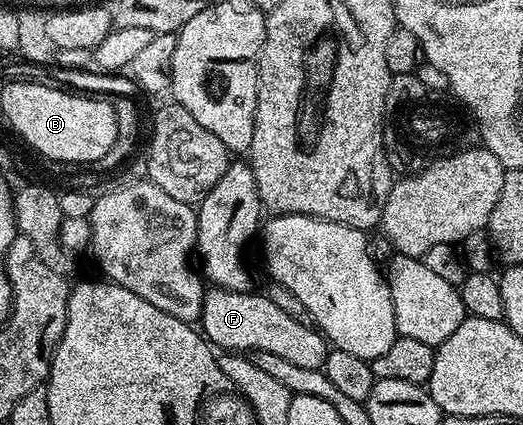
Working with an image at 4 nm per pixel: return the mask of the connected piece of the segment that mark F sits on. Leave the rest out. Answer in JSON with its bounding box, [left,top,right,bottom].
[199,287,330,369]

